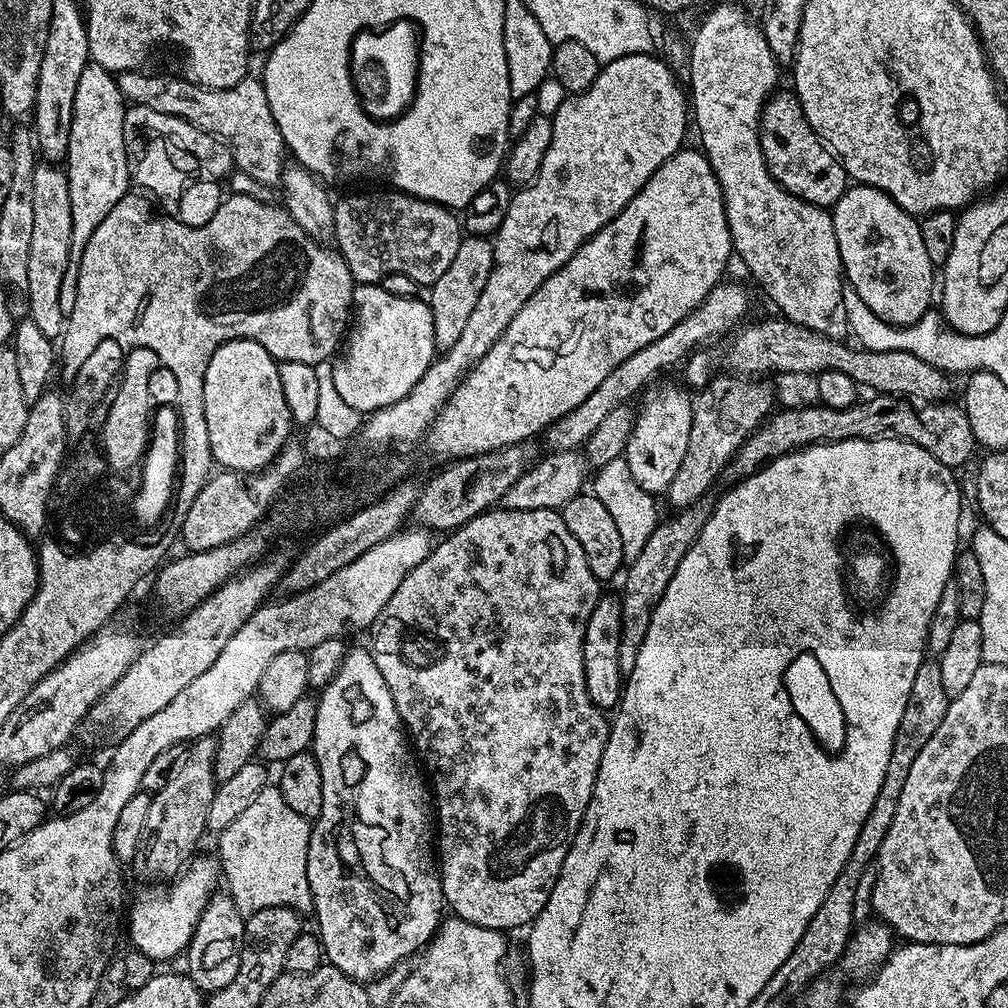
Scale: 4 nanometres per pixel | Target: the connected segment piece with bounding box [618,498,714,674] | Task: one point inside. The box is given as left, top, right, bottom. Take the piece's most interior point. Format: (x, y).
(648, 575)

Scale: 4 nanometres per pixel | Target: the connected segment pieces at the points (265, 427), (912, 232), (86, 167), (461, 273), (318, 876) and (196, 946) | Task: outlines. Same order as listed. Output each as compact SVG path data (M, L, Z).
M231 340L214 350L206 366L204 401L213 461L229 472L259 472L267 468L279 456L284 445L289 443L291 436L288 435L294 431L290 406L286 406L286 397L282 394L280 364L253 340Z
M853 183L838 198L831 209L834 222L834 234L838 238L838 254L844 267L847 283L854 286L858 298L891 324L912 324L922 318L933 307L932 304L932 272L934 266L926 255L926 246L922 243L922 230L917 217L911 212L902 210L894 198L890 198L882 190L872 188L869 184Z
M89 62L78 78L78 91L74 94L74 122L70 122L70 146L66 157L68 189L70 190L70 222L72 223L72 255L78 258L90 242L90 234L98 230L98 222L114 210L122 195L120 189L120 159L124 156L124 110L126 101L118 90L116 76L102 66Z
M465 235L458 246L458 254L450 262L450 267L438 278L438 282L430 285L429 296L426 296L428 309L434 318L434 342L437 349L443 350L454 346L462 329L470 319L478 297L486 287L486 278L490 278L490 270L494 266L492 253L493 241L482 236Z
M367 647L345 651L344 661L334 674L334 678L319 693L316 700L316 721L314 738L310 749L322 770L322 814L311 825L308 833L308 857L306 858L306 878L312 891L312 908L316 912L316 924L320 937L320 946L324 950L327 963L342 970L352 980L371 982L386 974L395 964L407 961L411 952L419 953L436 935L441 923L440 911L445 911L444 891L440 885L438 856L434 851L434 796L429 781L414 755L413 745L400 722L400 715L394 706L394 698L386 686L386 678L374 662Z
M217 890L206 902L198 926L186 949L188 968L186 975L198 986L201 992L211 994L230 986L238 974L238 966L242 962L244 949L245 913L238 910L227 891Z

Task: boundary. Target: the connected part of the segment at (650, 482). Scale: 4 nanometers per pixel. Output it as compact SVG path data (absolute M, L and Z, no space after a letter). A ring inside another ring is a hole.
M660 388L653 396L643 397L644 405L636 412L636 421L623 454L630 466L630 474L634 474L634 482L653 494L667 493L670 482L674 482L674 474L678 474L678 465L686 455L686 442L690 442L692 396L680 388Z

